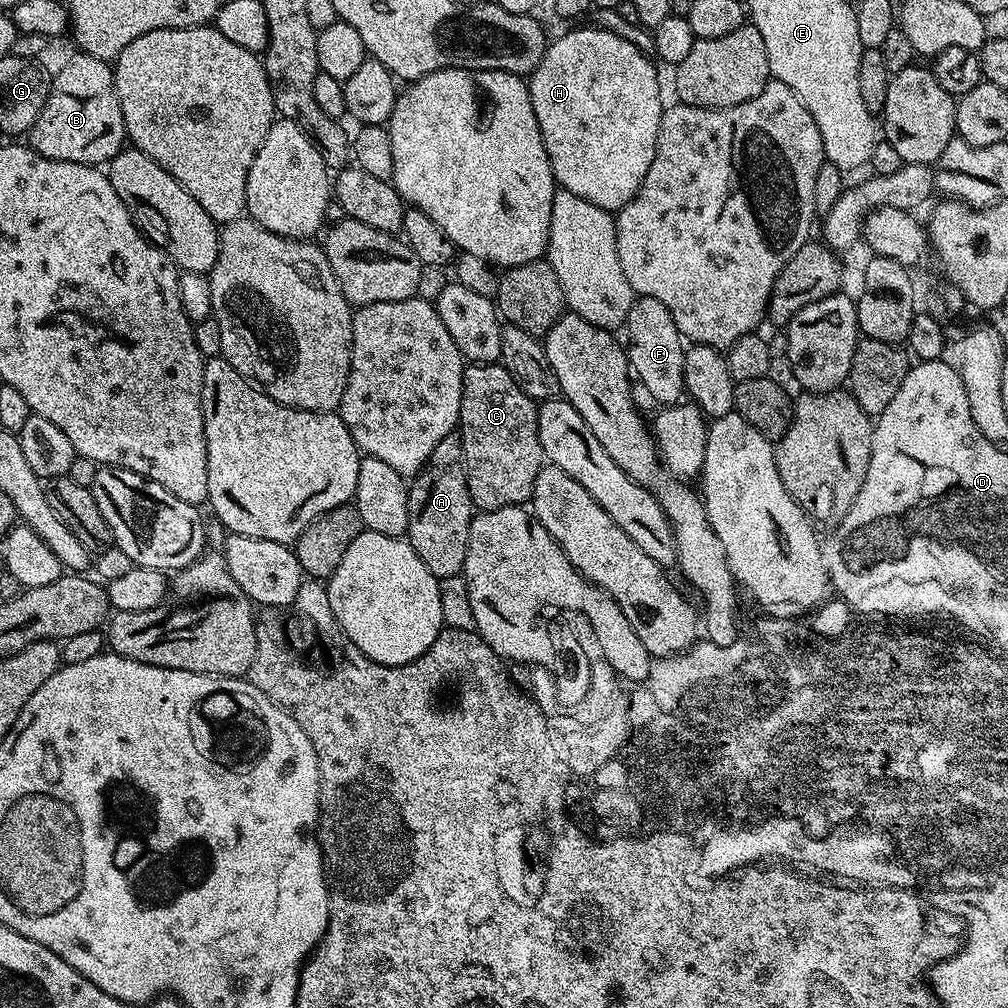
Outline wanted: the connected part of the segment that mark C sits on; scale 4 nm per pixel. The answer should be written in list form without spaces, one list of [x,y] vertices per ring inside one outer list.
[[[469,363],[465,367],[458,431],[462,438],[466,478],[473,509],[489,512],[506,506],[524,506],[531,501],[534,478],[538,478],[538,470],[546,463],[539,444],[537,407],[537,401],[531,400],[522,391],[518,382],[514,382],[514,378],[504,369],[503,363]]]

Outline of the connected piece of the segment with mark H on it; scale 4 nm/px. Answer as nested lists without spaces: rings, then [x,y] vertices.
[[[595,26],[588,28],[576,28],[573,32],[568,32],[565,36],[560,36],[557,40],[553,39],[544,51],[542,62],[530,74],[527,81],[530,102],[534,106],[534,118],[538,118],[538,126],[542,134],[542,142],[546,146],[546,154],[550,158],[552,173],[556,179],[557,185],[563,191],[570,194],[578,194],[578,198],[586,198],[586,202],[594,202],[594,206],[602,206],[602,210],[613,214],[620,211],[638,194],[642,186],[642,178],[646,178],[646,170],[650,170],[650,162],[654,162],[654,150],[658,142],[658,126],[664,113],[665,101],[660,101],[660,80],[656,77],[656,68],[652,65],[653,61],[638,50],[626,38],[618,38],[618,34],[607,32]]]

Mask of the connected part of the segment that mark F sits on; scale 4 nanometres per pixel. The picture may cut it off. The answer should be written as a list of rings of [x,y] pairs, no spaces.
[[[641,296],[633,299],[632,309],[628,315],[626,333],[632,345],[627,345],[628,362],[635,379],[657,400],[657,405],[675,404],[685,395],[684,390],[684,354],[686,341],[680,335],[670,310],[657,302],[655,298]]]

